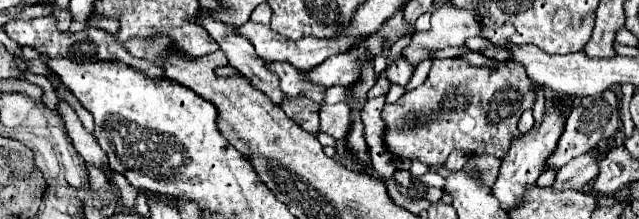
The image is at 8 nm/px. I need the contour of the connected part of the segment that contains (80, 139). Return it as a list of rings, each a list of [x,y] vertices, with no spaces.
[[[60,102],[58,112],[60,112],[62,120],[66,122],[68,136],[72,138],[72,144],[74,144],[74,148],[78,150],[78,154],[80,154],[86,162],[92,162],[94,166],[98,166],[98,168],[104,170],[104,164],[108,162],[108,158],[106,158],[106,154],[98,148],[98,142],[92,138],[92,134],[86,132],[86,128],[82,126],[80,118],[76,116],[76,112],[74,112],[66,102]]]

